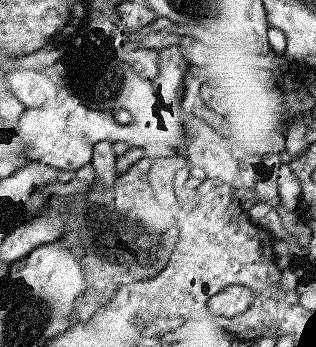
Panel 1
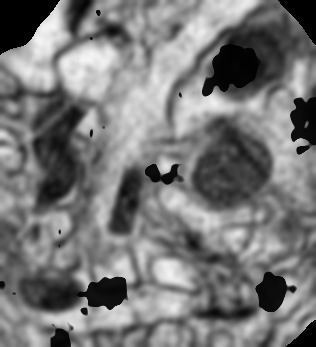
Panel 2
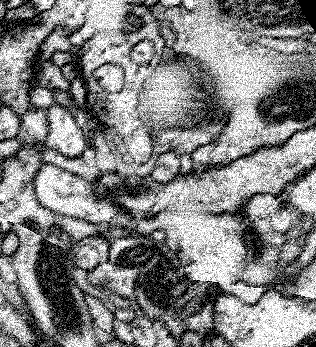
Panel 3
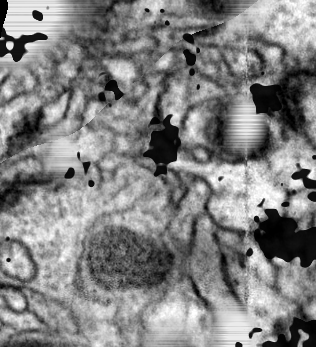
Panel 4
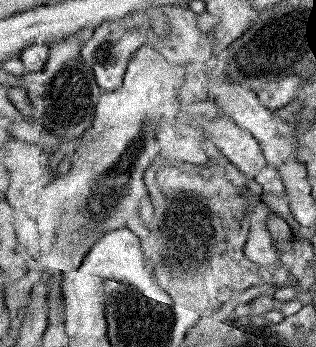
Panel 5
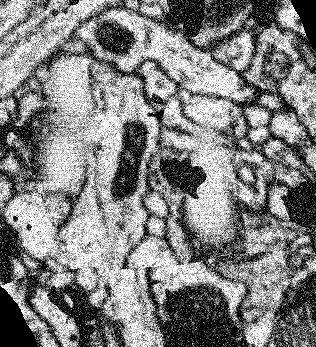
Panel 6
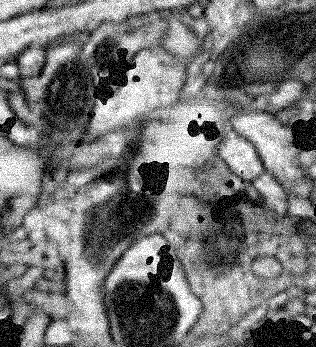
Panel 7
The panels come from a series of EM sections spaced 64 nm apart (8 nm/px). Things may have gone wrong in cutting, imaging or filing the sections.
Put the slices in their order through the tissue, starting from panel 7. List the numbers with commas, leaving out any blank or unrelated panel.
7, 5, 6, 2, 3, 4, 1

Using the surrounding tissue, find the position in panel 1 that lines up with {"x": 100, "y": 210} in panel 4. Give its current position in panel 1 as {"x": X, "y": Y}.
{"x": 181, "y": 216}

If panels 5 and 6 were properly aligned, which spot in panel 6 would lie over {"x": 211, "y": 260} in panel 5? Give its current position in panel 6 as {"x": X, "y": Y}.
{"x": 242, "y": 233}

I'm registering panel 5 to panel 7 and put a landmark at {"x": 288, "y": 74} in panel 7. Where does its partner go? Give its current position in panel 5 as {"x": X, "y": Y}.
{"x": 291, "y": 71}

